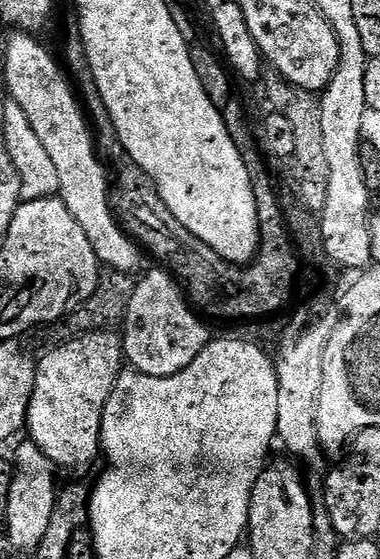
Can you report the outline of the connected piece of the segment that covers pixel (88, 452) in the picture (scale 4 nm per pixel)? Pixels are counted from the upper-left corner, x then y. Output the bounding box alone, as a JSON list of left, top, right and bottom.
[24,331,123,472]

